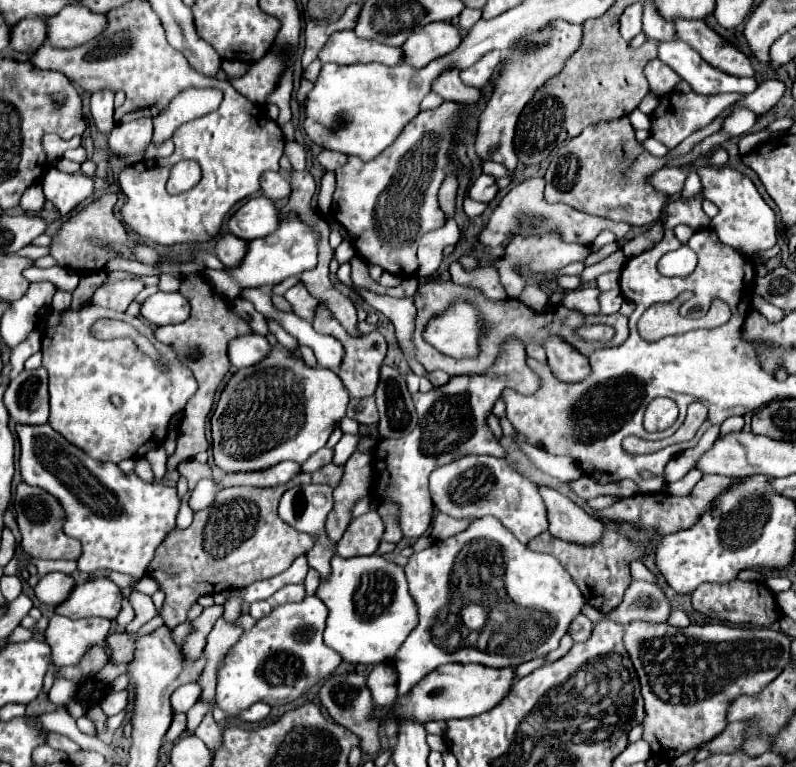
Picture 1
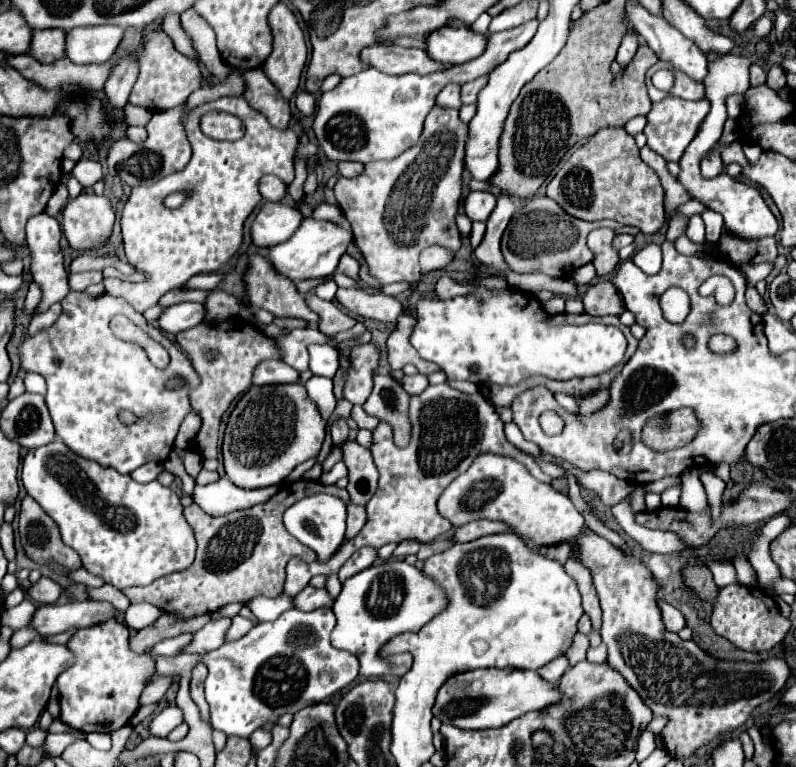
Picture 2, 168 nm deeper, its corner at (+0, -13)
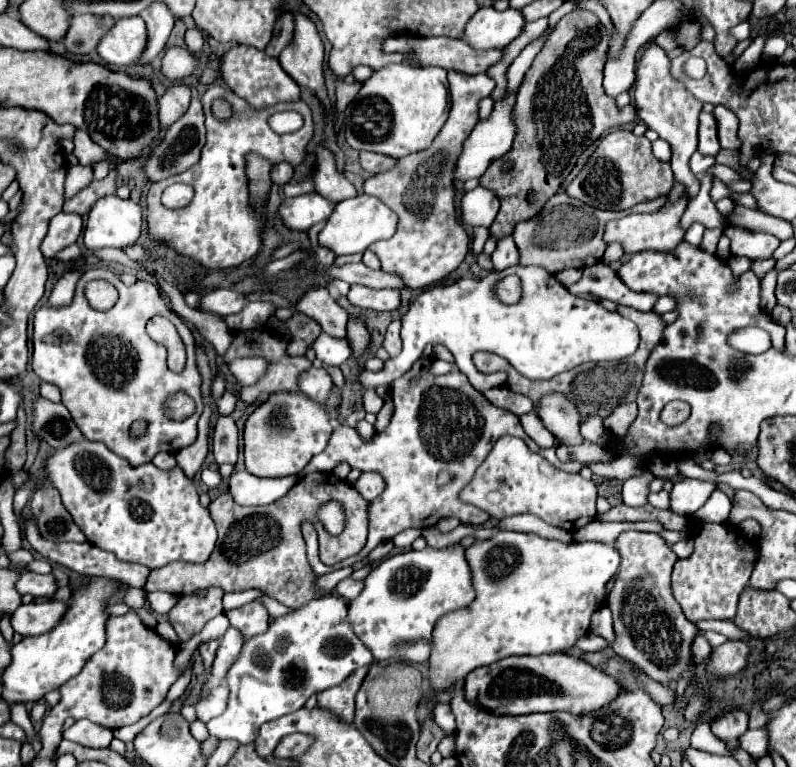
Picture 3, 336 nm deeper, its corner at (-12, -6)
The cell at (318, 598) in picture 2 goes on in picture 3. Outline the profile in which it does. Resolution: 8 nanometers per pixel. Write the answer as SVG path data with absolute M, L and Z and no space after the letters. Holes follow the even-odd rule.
M347 577L347 579L343 579L343 581L339 581L339 583L337 583L335 593L337 593L339 597L343 597L343 599L351 601L351 599L355 599L355 597L359 595L361 587L363 587L363 581L355 581L355 579Z

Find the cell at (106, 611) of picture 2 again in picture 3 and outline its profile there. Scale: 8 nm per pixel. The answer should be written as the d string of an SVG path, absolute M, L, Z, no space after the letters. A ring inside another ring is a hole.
M47 599L43 603L21 605L11 615L11 625L23 637L43 635L57 627L57 623L63 619L67 609L69 609L69 603L59 599Z

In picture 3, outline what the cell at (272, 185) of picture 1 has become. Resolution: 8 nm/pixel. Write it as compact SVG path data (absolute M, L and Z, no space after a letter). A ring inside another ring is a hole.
M279 163L271 167L271 183L283 187L291 181L291 177L293 177L293 167L289 163Z

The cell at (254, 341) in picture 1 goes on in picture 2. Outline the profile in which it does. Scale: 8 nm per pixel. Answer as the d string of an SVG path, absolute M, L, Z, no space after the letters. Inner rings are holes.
M267 360L255 368L253 384L295 384L299 382L299 372L287 366L283 360Z

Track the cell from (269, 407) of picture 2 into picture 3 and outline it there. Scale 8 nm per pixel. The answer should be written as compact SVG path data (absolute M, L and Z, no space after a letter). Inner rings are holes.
M277 391L267 397L245 421L245 469L255 477L287 477L297 475L303 467L321 453L333 427L321 403L299 391Z

